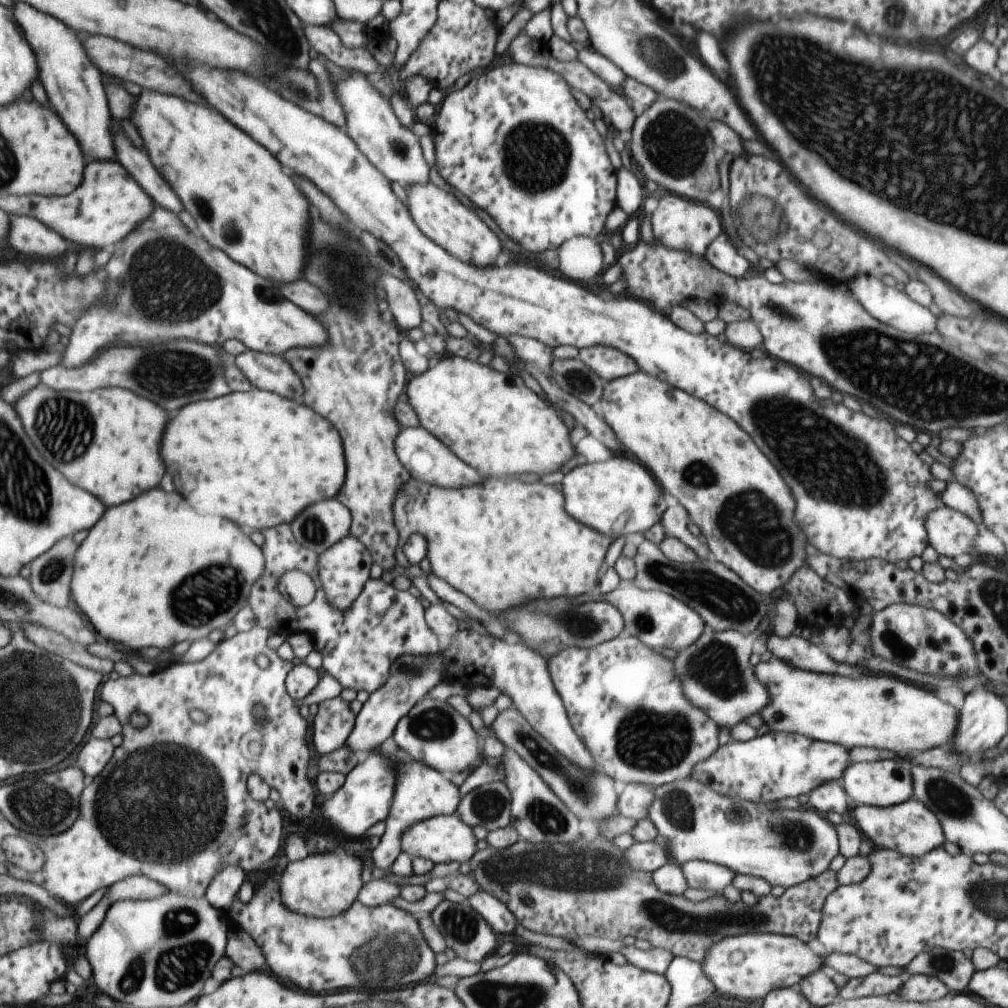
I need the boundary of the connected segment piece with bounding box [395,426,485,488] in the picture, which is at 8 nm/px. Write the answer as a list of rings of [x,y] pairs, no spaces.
[[[403,427],[395,442],[396,454],[412,478],[443,488],[458,488],[464,484],[481,483],[485,478],[465,464],[444,442],[423,427]]]

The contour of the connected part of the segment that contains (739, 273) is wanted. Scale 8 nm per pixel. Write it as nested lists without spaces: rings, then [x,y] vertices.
[[[725,232],[710,242],[704,258],[718,271],[734,278],[742,278],[750,270],[750,262]]]

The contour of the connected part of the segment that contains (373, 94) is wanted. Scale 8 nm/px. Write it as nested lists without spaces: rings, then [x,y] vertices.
[[[353,70],[344,80],[333,85],[338,88],[339,102],[344,104],[345,115],[347,119],[346,132],[354,141],[360,146],[360,150],[369,158],[372,164],[376,165],[378,169],[384,172],[385,176],[390,181],[398,182],[404,188],[415,183],[428,183],[430,168],[424,159],[424,152],[422,152],[422,144],[420,144],[420,137],[416,136],[412,130],[412,126],[407,127],[395,114],[392,104],[389,100],[382,97],[382,94],[372,85],[368,80],[367,74]]]

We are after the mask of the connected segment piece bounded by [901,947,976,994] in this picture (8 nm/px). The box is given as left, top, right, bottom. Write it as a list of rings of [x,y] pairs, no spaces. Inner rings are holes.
[[[930,947],[930,951],[918,954],[908,966],[903,967],[902,979],[913,975],[938,977],[949,986],[952,993],[968,992],[969,984],[976,972],[971,960],[962,951],[948,951],[941,947]]]

